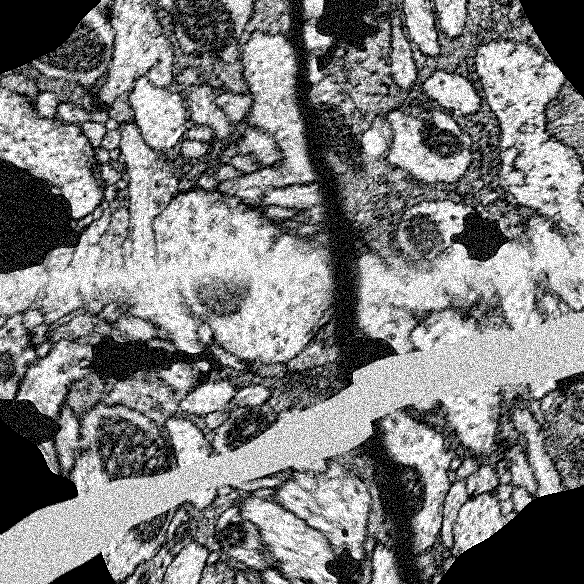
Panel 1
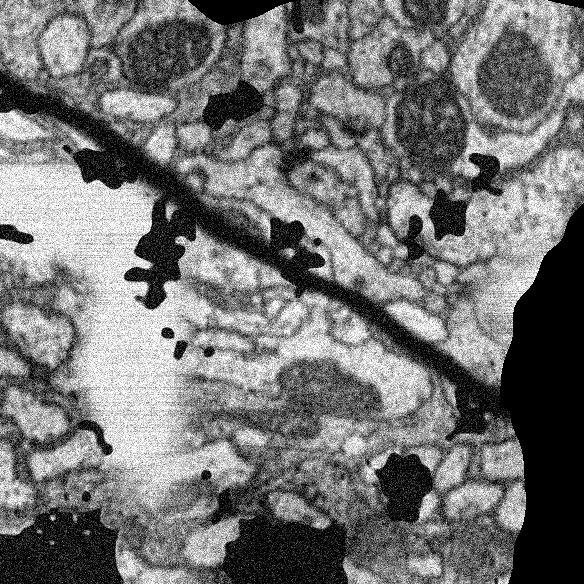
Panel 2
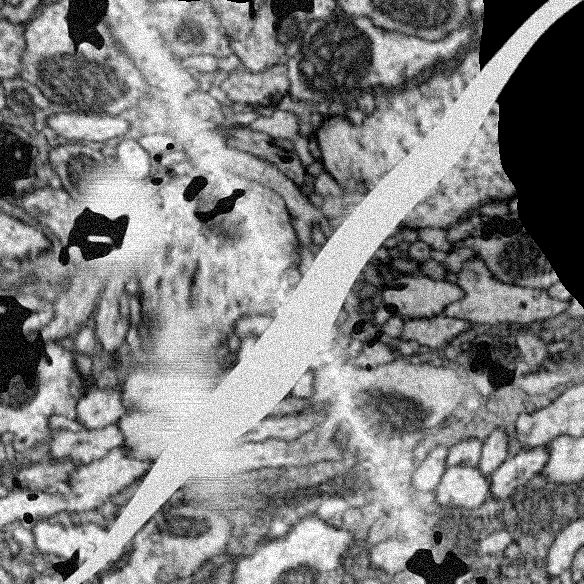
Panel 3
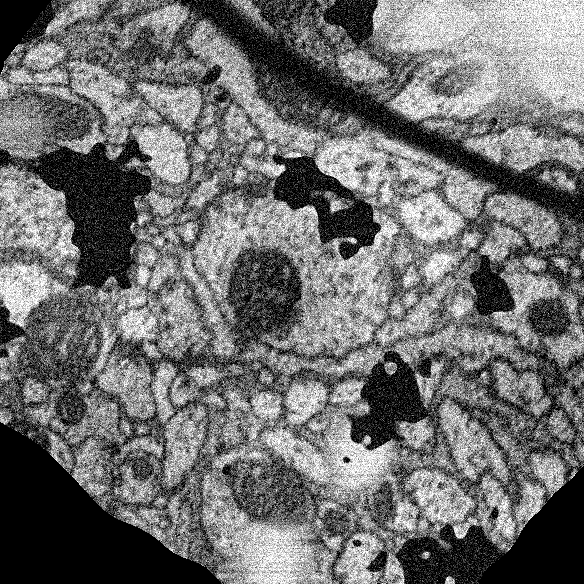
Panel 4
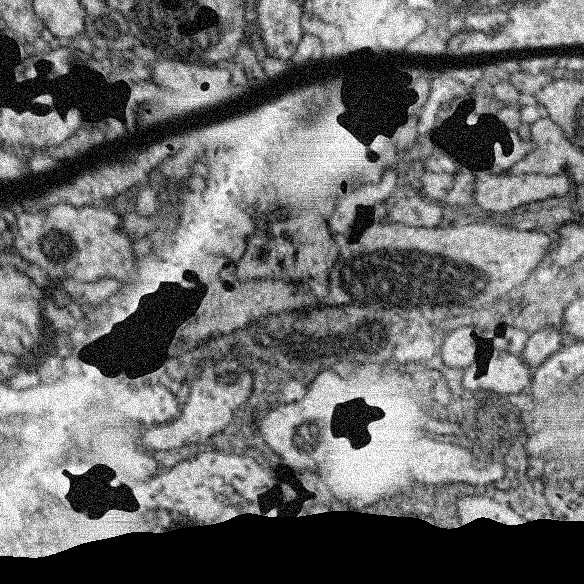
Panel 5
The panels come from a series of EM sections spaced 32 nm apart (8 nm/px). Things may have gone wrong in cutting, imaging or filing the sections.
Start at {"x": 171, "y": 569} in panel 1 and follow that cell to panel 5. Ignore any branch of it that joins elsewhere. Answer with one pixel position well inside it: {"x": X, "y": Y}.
{"x": 57, "y": 5}

